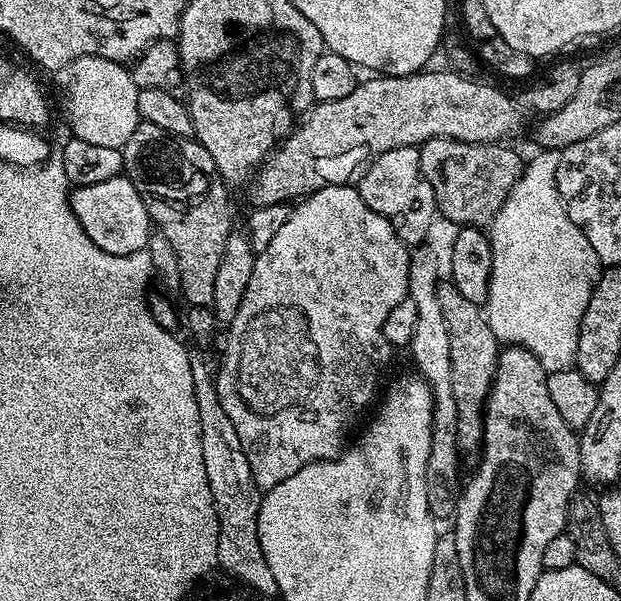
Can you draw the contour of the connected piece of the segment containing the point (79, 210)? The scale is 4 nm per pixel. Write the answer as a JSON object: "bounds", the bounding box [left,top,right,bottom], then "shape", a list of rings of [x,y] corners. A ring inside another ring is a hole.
{"bounds":[69,175,153,255],"shape":[[[126,175],[109,177],[109,181],[100,181],[97,185],[85,185],[84,187],[74,188],[69,195],[71,201],[71,211],[77,217],[81,229],[105,253],[114,255],[128,255],[140,250],[141,245],[147,245],[153,234],[153,224],[149,213],[145,209],[145,201],[137,193],[133,181],[129,181]]]}

